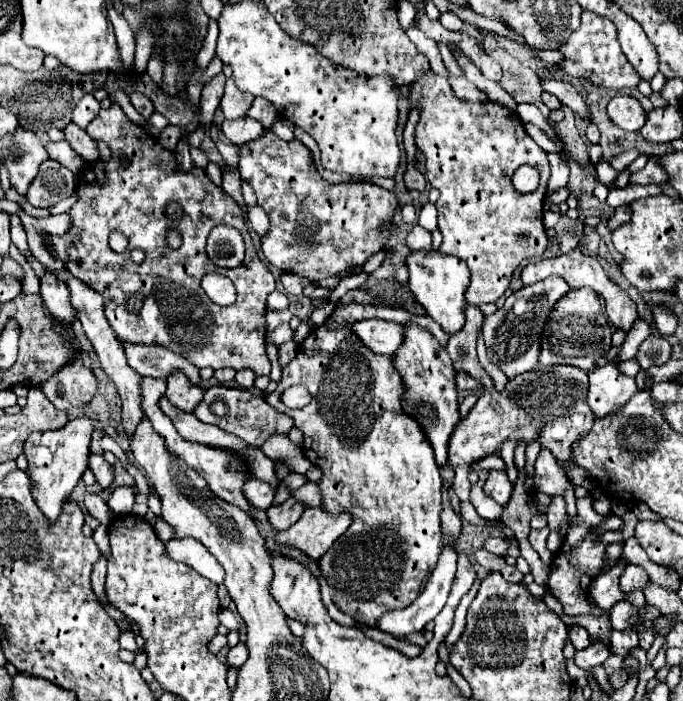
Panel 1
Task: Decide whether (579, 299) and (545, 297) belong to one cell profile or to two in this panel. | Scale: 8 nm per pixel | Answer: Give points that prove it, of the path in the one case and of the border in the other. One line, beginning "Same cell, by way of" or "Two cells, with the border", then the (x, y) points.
Two cells, with the border (546, 325), (547, 320), (550, 320), (551, 312), (555, 311), (555, 306), (559, 303), (559, 300), (562, 300), (563, 296), (566, 296), (570, 289)

